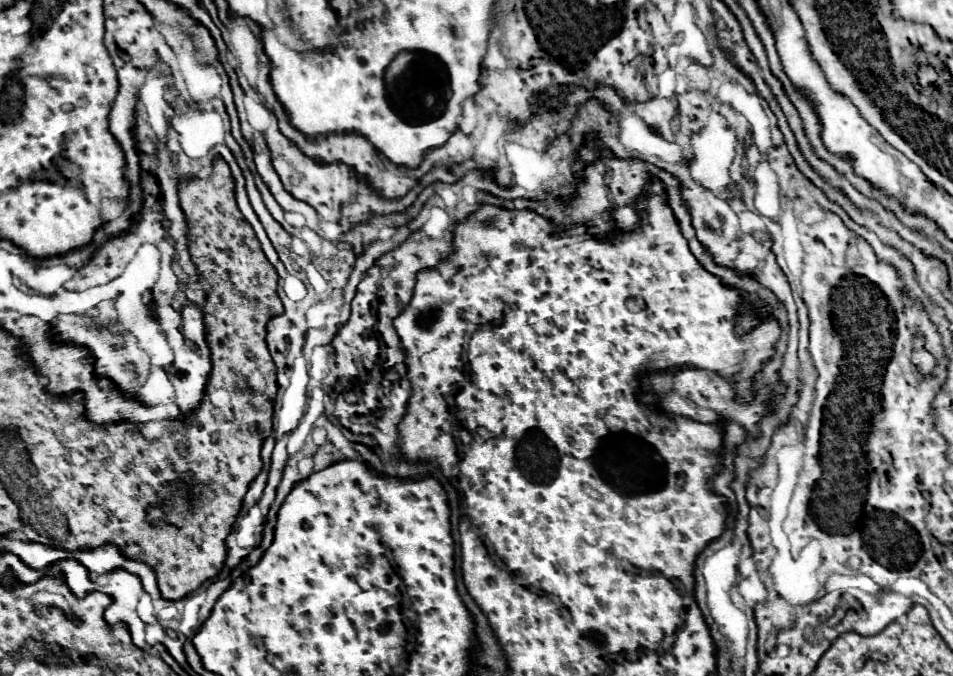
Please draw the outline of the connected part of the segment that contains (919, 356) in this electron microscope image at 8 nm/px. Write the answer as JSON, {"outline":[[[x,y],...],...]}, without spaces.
{"outline":[[[914,336],[912,338],[912,364],[916,366],[916,370],[924,376],[930,376],[930,372],[936,368],[936,358],[924,348],[924,338],[922,336]]]}

